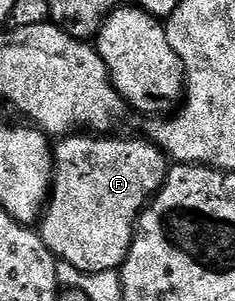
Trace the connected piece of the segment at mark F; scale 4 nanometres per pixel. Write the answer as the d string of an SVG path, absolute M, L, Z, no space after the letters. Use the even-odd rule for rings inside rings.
M71 133L61 140L62 144L54 147L54 182L48 202L44 207L44 214L40 219L40 234L44 245L48 245L48 249L54 255L55 259L67 263L68 265L76 265L76 269L80 269L84 273L100 273L101 271L118 271L122 266L122 262L128 257L130 246L134 240L134 232L138 225L138 217L142 214L142 210L146 208L147 203L158 194L158 190L162 188L166 181L166 173L168 170L168 160L165 153L158 148L155 143L150 142L149 138L142 139L102 139L106 137L95 137L90 133Z

